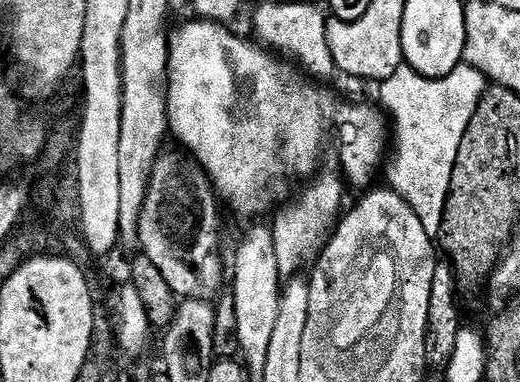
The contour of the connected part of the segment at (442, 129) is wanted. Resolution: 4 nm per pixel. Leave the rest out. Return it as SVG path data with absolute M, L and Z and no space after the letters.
M402 65L379 87L379 106L390 116L394 139L396 135L396 160L388 175L392 182L389 183L391 190L406 200L428 235L439 236L454 165L458 161L462 141L468 136L468 126L472 124L476 108L484 98L484 74L473 67L461 65L441 79L427 79L413 67Z

